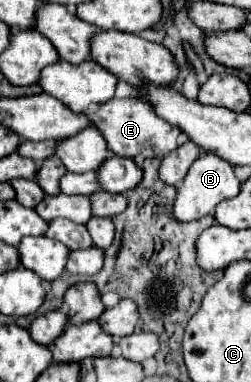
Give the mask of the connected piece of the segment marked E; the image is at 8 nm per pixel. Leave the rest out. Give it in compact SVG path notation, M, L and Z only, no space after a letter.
M111 99L99 105L97 109L91 109L87 115L93 121L93 125L103 133L111 153L119 157L139 157L139 155L141 157L165 157L167 153L179 147L177 137L181 135L181 129L161 119L149 101Z

